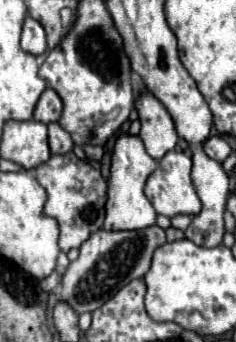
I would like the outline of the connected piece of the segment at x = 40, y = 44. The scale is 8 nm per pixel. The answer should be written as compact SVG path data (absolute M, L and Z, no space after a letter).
M26 17L22 27L22 49L32 55L42 55L46 51L46 33L32 17Z

